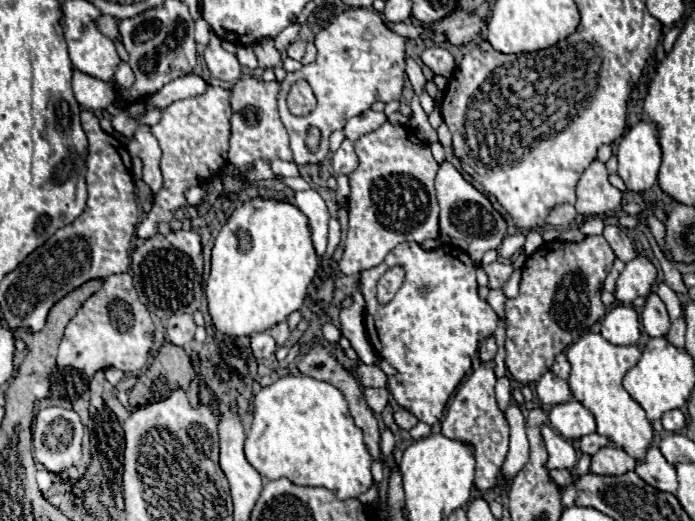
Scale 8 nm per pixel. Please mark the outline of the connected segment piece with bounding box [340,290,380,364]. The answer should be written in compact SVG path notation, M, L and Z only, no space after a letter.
M356 290L352 298L354 298L354 304L340 312L340 324L342 324L340 332L350 340L354 352L364 364L378 364L380 358L374 352L372 344L368 342L366 328L364 328L364 298L360 296L360 290Z

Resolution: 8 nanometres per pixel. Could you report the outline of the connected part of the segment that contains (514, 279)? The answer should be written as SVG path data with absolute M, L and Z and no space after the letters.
M514 270L514 274L510 276L510 280L502 288L502 292L506 298L516 298L520 294L520 270Z

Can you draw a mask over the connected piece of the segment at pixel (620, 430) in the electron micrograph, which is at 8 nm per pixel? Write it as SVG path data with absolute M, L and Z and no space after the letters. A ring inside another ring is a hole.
M588 332L580 336L576 342L572 342L566 350L568 362L572 366L568 384L574 394L574 398L584 404L596 418L598 434L608 436L614 444L618 444L622 450L626 450L636 460L642 460L646 454L646 448L652 442L652 424L646 420L644 410L640 404L636 404L630 394L622 388L624 374L638 364L642 352L636 344L630 346L614 346L602 338L598 332Z

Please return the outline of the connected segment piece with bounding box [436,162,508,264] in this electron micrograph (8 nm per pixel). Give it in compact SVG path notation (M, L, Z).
M450 162L440 164L440 170L436 174L436 192L440 204L440 234L450 236L452 240L466 240L470 258L480 264L486 250L498 248L502 244L508 230L504 216L490 204L490 200L482 192L478 192L468 180L464 180Z

